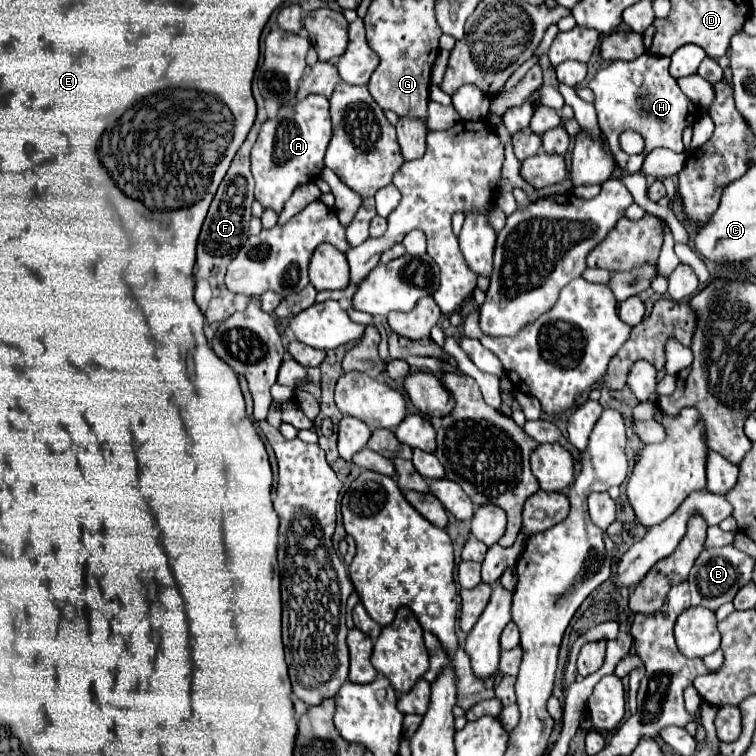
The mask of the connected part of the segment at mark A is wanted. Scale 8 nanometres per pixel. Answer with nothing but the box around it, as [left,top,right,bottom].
[251,95,331,213]

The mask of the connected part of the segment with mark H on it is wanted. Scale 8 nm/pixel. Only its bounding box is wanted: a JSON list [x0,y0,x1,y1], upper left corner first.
[589,53,691,173]

